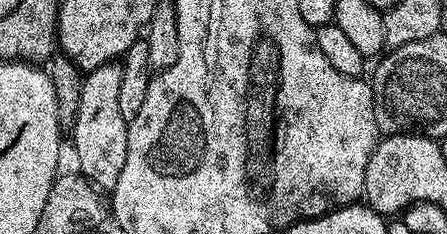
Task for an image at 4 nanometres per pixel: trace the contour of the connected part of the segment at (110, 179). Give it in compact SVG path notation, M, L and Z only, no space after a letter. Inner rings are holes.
M117 63L88 70L81 83L81 104L71 125L73 153L77 156L76 168L82 177L102 191L112 191L115 183L119 183L119 175L127 159L129 123L119 112L119 86L122 80L123 71Z

